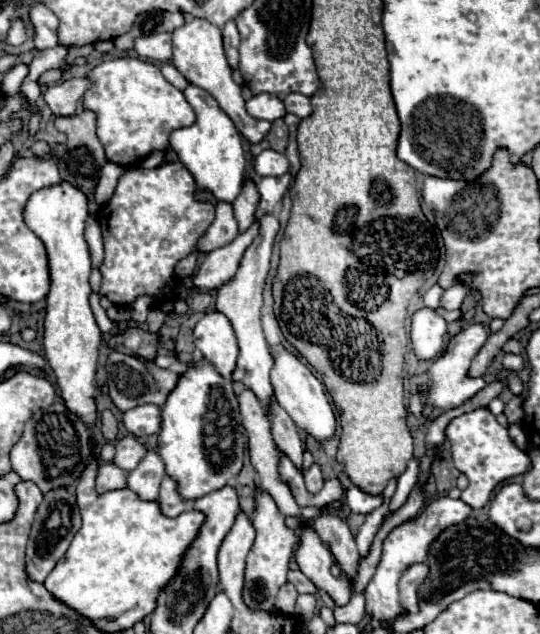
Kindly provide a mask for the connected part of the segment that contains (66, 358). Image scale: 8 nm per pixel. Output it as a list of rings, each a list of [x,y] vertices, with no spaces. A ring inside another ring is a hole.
[[[60,183],[48,189],[36,191],[26,209],[26,225],[44,243],[50,265],[50,291],[46,297],[46,321],[44,321],[44,355],[54,371],[56,385],[64,405],[76,413],[88,427],[94,427],[96,413],[96,365],[102,333],[94,321],[88,297],[92,293],[88,285],[90,277],[90,253],[84,241],[84,221],[88,217],[88,201],[82,191],[70,183]]]

